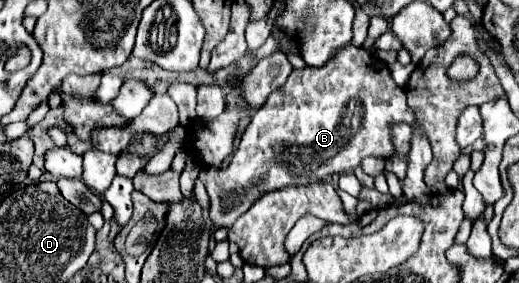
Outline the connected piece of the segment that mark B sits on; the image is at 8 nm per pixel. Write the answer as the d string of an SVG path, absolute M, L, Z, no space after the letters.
M346 44L322 68L306 66L302 70L292 70L286 84L274 90L268 96L266 104L252 116L230 164L226 168L202 166L198 176L204 182L206 192L210 196L210 218L214 226L230 228L266 192L274 192L286 186L306 186L306 184L322 182L326 176L332 176L332 174L352 174L354 168L366 156L374 156L382 160L392 158L396 154L392 134L390 134L390 126L394 122L398 124L406 122L412 128L410 152L406 154L406 164L408 164L406 177L402 181L402 187L406 187L404 194L408 196L410 202L426 206L432 200L432 192L426 188L426 182L424 182L424 170L432 160L430 140L426 140L414 108L406 104L406 92L392 80L390 68L368 50L358 48L354 44Z

